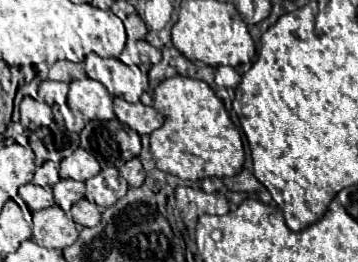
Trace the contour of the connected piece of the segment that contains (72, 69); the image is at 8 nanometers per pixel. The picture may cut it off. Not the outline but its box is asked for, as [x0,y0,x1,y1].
[49,61,85,83]

